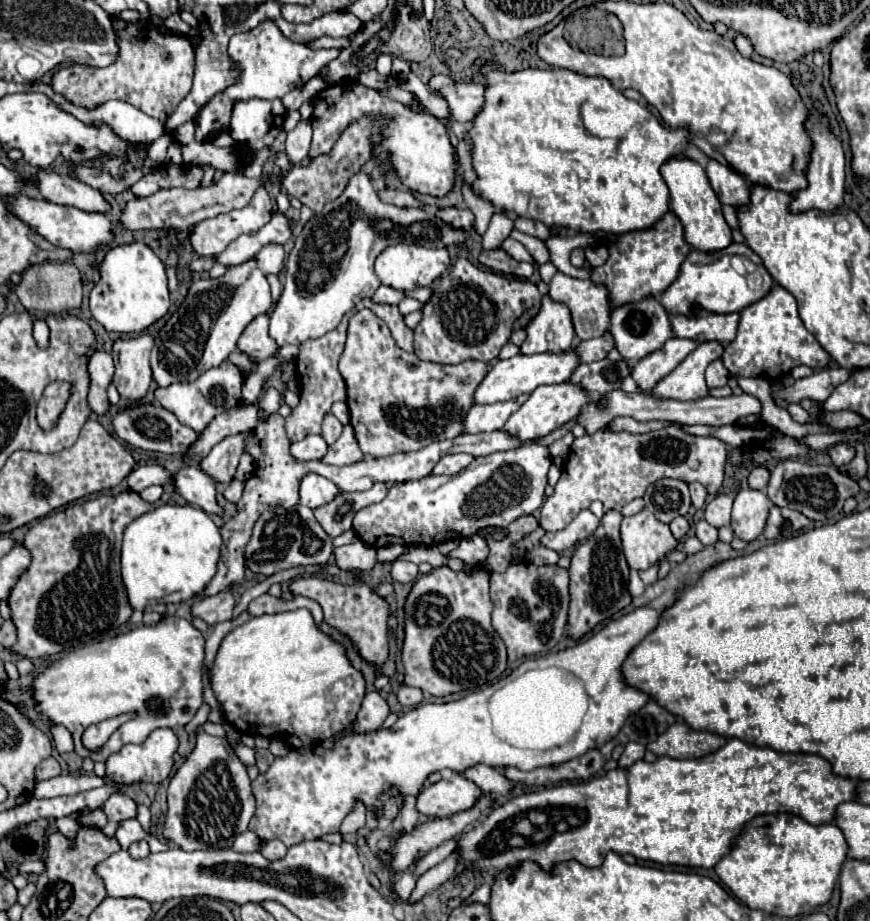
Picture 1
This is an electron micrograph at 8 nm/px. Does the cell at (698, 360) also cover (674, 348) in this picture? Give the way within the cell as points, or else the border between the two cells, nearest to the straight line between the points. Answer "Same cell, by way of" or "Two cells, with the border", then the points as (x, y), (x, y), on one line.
Two cells, with the border (651, 392), (662, 378), (670, 374), (688, 354), (691, 354), (699, 346), (699, 343)

